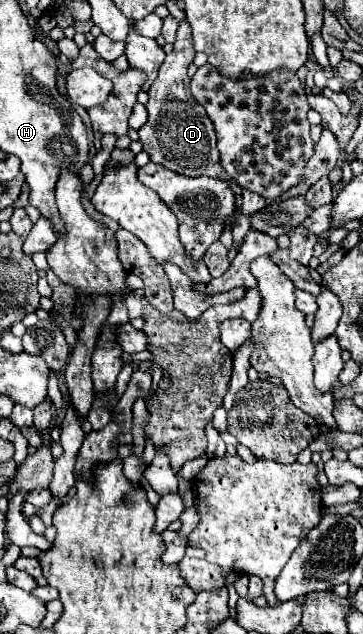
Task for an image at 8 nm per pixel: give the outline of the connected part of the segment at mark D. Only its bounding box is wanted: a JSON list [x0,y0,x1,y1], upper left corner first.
[139,23,231,181]

